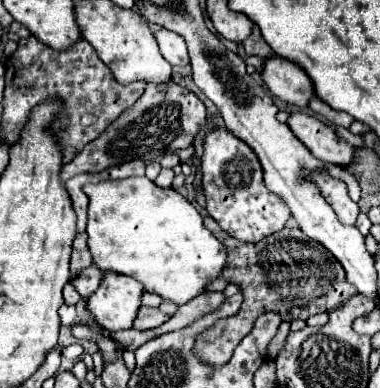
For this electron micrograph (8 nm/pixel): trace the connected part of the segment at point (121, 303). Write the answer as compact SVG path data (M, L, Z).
M108 272L102 280L102 288L86 300L90 314L98 324L110 332L128 330L134 324L138 308L142 306L142 284L130 276Z

